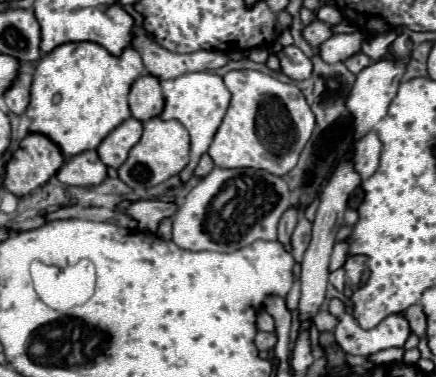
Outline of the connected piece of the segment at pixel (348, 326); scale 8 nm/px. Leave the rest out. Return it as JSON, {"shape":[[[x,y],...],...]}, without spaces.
{"shape":[[[332,298],[328,304],[328,312],[338,318],[338,324],[334,328],[336,342],[346,354],[360,354],[370,356],[374,352],[392,348],[392,346],[404,346],[404,342],[410,336],[410,324],[402,314],[392,314],[384,318],[376,328],[362,330],[354,318],[346,312],[344,302],[338,298]]]}

